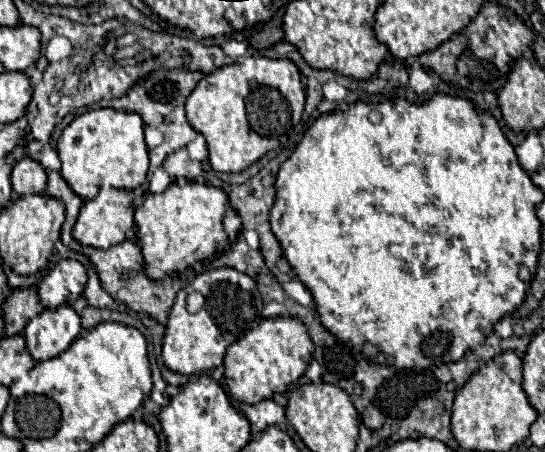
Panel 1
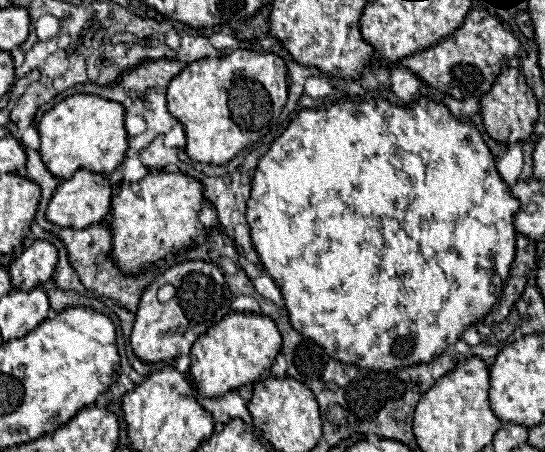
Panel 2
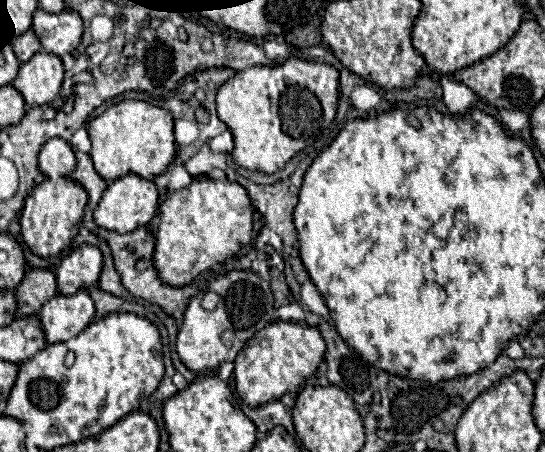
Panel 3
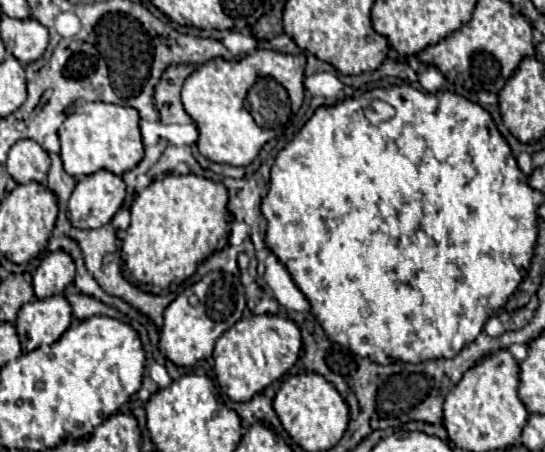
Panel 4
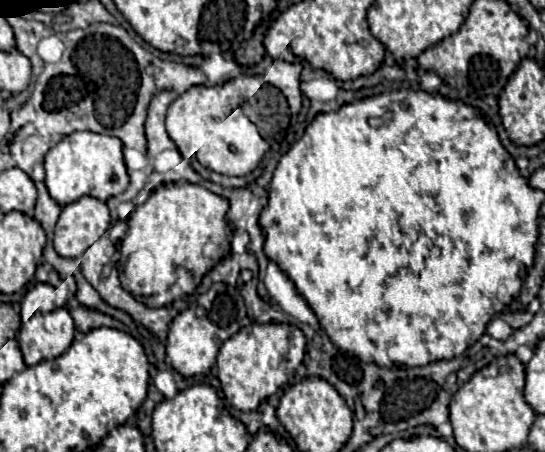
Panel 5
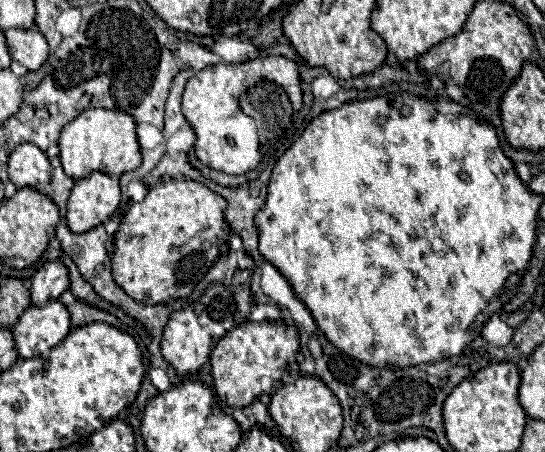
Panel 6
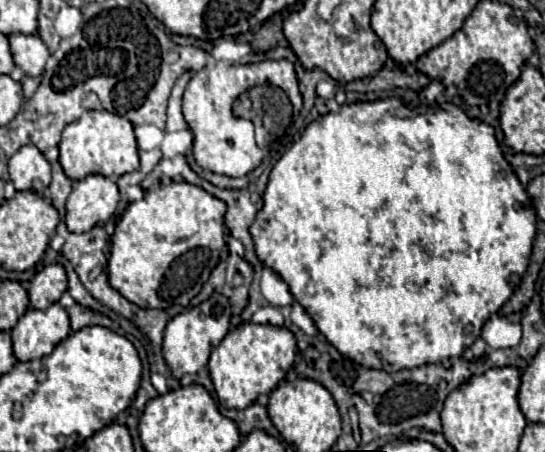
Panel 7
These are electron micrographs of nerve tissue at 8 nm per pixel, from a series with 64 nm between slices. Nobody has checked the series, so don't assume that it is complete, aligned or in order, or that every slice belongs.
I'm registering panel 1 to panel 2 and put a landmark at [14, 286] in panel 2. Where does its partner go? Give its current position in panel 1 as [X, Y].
[42, 309]

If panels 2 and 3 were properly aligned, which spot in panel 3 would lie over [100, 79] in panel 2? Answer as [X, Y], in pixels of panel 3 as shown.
[152, 81]

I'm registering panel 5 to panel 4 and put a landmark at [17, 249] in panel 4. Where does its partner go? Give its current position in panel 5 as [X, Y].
[5, 276]

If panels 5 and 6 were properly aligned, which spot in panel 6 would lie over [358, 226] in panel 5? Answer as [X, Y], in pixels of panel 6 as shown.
[356, 223]

